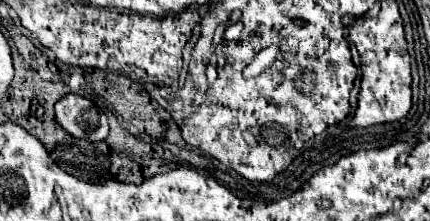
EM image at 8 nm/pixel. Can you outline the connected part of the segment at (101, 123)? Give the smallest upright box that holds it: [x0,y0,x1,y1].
[54,94,108,142]

